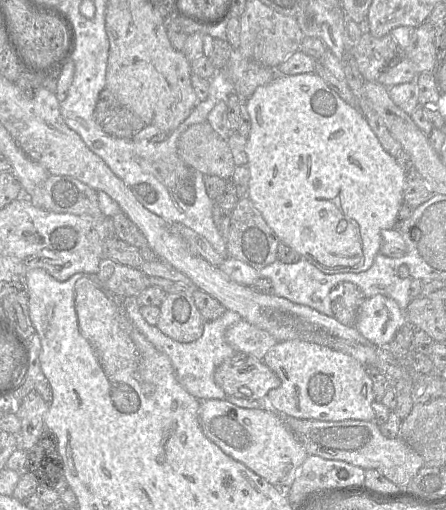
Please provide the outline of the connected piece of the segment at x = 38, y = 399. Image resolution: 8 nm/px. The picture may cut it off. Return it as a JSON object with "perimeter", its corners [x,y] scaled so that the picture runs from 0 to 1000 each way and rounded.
{"perimeter":[[[67,769],[36,804],[47,827],[40,849],[40,878],[65,886],[92,853],[105,845],[99,820],[110,792],[81,769]]]}

